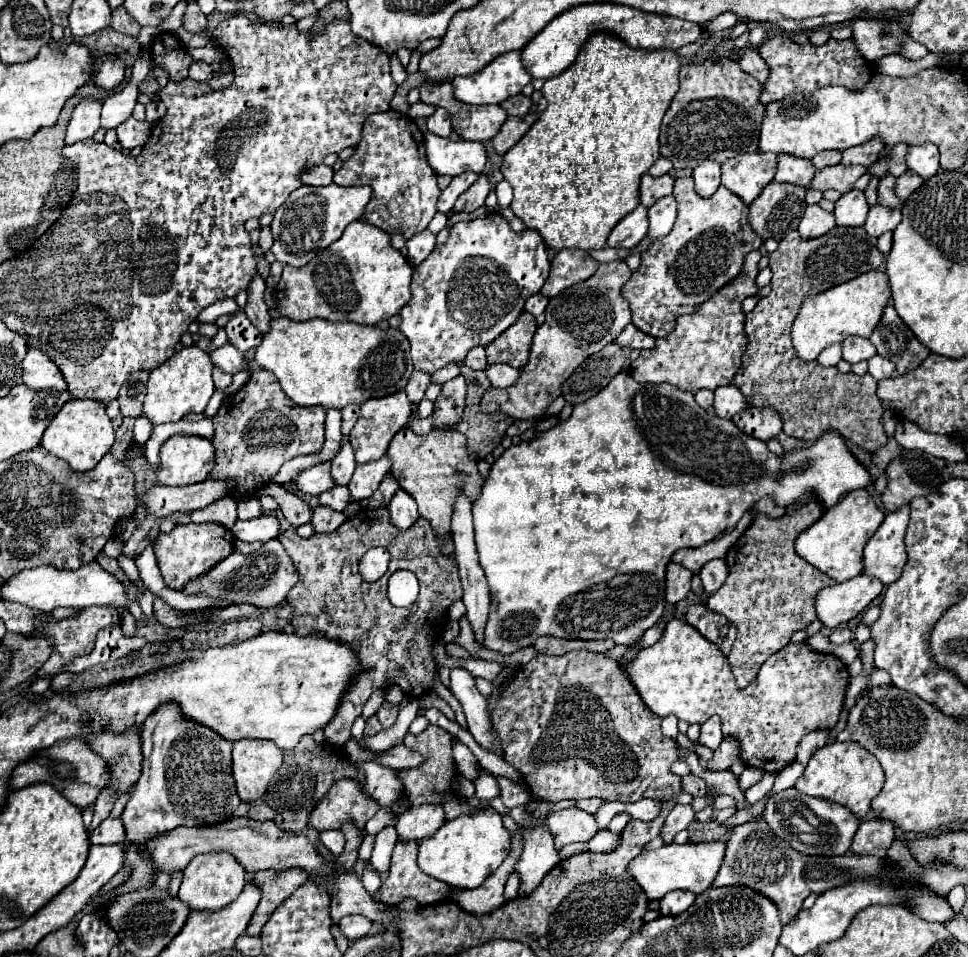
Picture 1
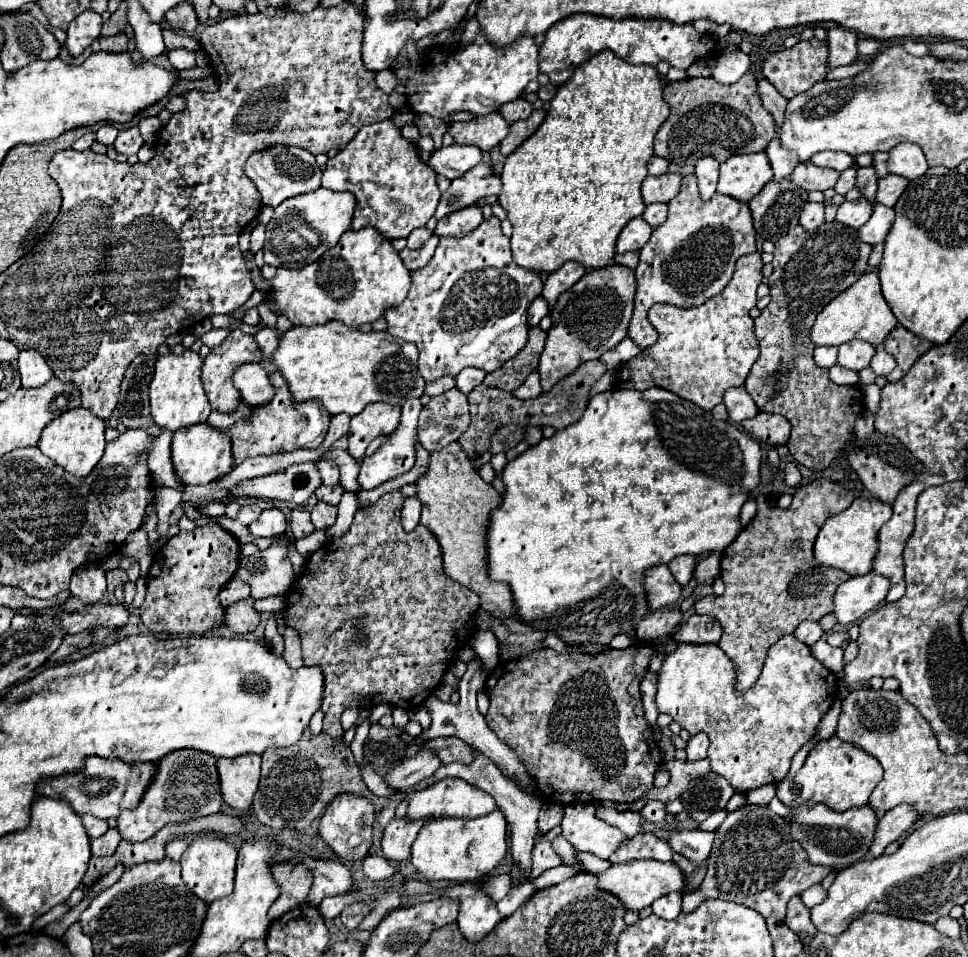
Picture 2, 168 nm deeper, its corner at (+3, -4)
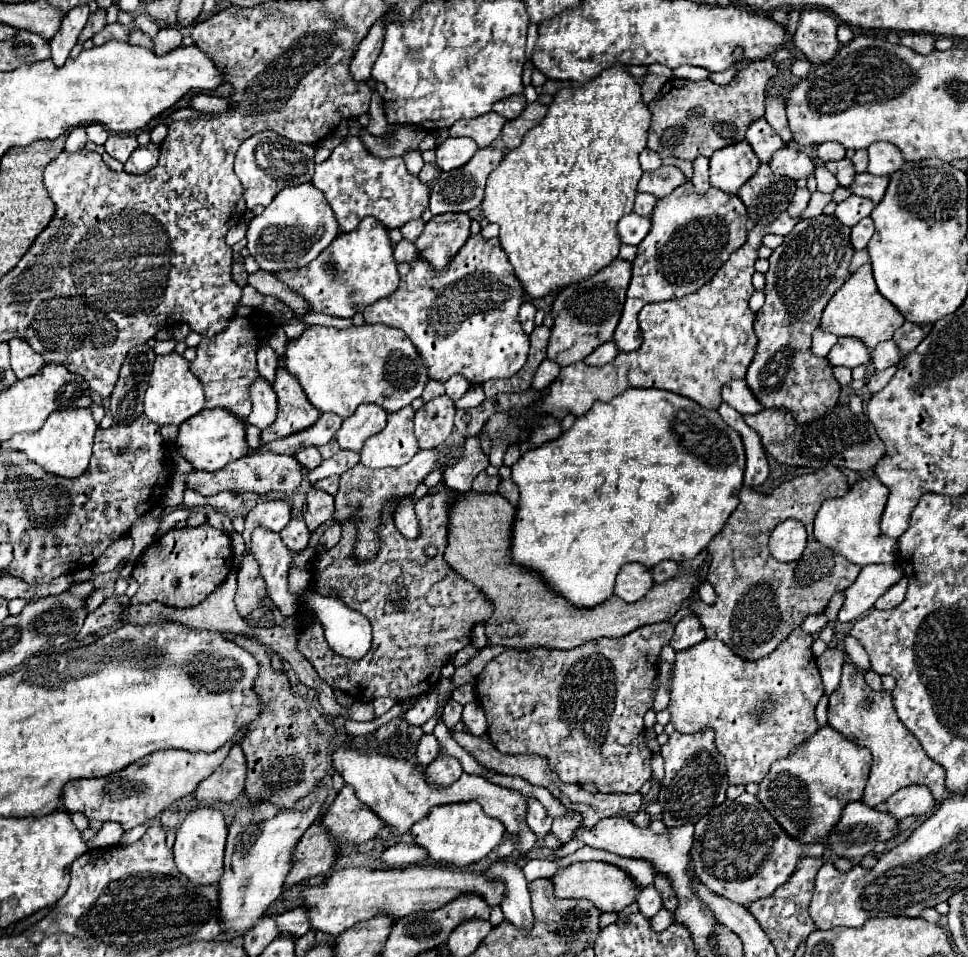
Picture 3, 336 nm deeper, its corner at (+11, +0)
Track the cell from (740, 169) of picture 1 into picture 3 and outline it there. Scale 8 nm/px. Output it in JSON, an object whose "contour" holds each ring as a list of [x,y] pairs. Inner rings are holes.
{"contour":[[[746,140],[720,148],[710,158],[710,182],[712,186],[736,194],[742,184],[746,184],[758,170],[760,162]]]}

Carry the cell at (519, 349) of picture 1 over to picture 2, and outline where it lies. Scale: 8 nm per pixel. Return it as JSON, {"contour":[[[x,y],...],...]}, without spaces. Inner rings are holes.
{"contour":[[[530,328],[526,348],[514,360],[510,360],[506,368],[500,368],[498,372],[488,374],[482,384],[488,388],[500,388],[500,390],[520,388],[526,376],[538,368],[538,360],[544,346],[546,346],[546,332],[542,328]]]}

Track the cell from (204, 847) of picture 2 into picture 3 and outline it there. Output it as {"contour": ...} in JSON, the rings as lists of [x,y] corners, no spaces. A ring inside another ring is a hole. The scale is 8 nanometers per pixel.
{"contour":[[[196,808],[186,816],[178,828],[174,842],[174,860],[178,870],[196,886],[216,884],[224,872],[224,846],[226,846],[226,822],[220,810],[214,808]]]}

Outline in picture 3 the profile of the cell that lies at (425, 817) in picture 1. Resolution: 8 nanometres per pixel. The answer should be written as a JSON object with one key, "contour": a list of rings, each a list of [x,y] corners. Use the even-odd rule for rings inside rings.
{"contour":[[[438,758],[430,766],[426,766],[426,778],[430,784],[436,786],[450,786],[454,784],[462,774],[462,766],[456,758]]]}

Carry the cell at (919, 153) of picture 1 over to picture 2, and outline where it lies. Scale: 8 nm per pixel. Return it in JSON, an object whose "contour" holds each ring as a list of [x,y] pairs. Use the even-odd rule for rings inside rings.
{"contour":[[[902,142],[888,150],[888,172],[914,180],[928,170],[926,158],[916,144]]]}

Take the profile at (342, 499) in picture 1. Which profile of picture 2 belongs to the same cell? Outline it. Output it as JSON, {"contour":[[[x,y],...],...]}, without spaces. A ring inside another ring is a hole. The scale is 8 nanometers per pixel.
{"contour":[[[320,486],[320,488],[316,488],[316,492],[314,492],[314,496],[318,498],[318,500],[324,500],[324,502],[328,502],[328,504],[338,504],[340,502],[340,498],[342,498],[342,492],[344,492],[344,488],[342,486]]]}

